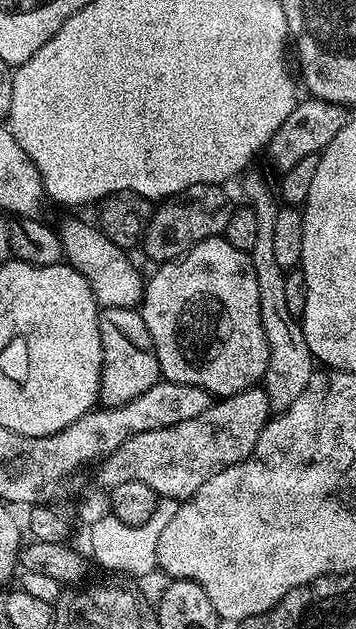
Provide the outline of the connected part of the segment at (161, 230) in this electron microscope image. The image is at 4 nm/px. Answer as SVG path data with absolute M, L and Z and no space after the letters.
M198 184L180 192L178 196L164 199L151 215L151 221L143 235L142 251L147 251L148 258L155 260L156 265L166 264L193 250L197 242L205 242L211 236L223 236L233 211L233 203L223 191L218 184Z

